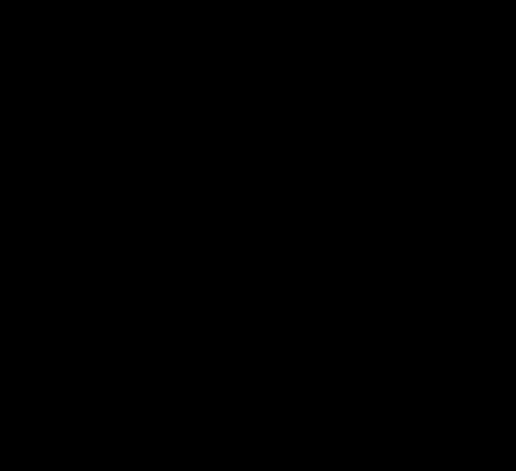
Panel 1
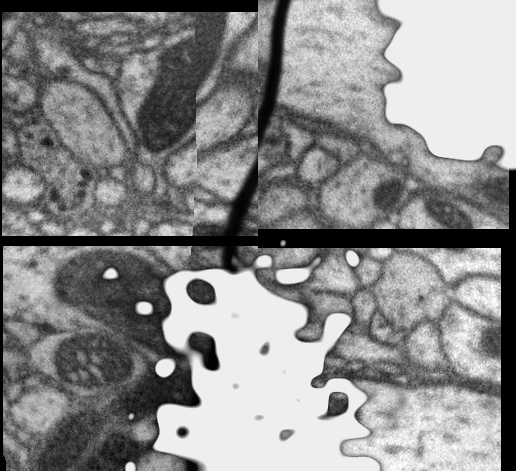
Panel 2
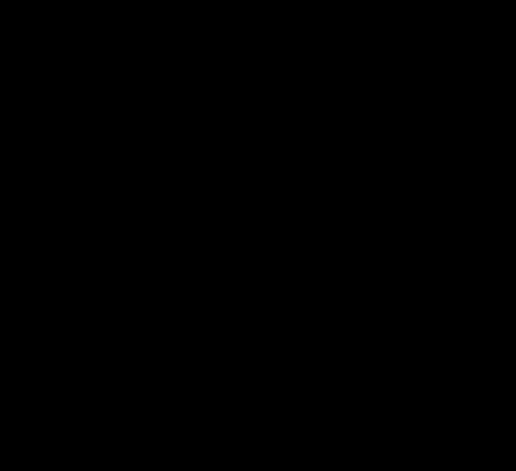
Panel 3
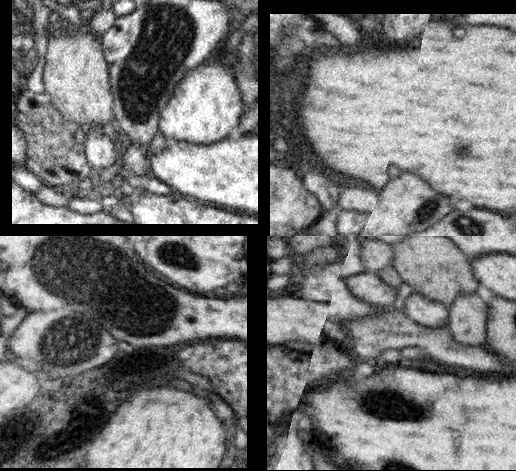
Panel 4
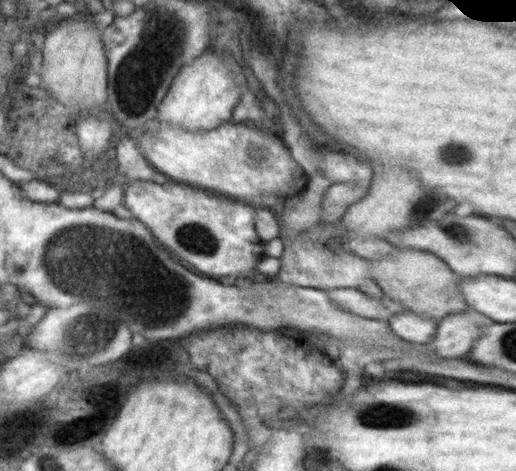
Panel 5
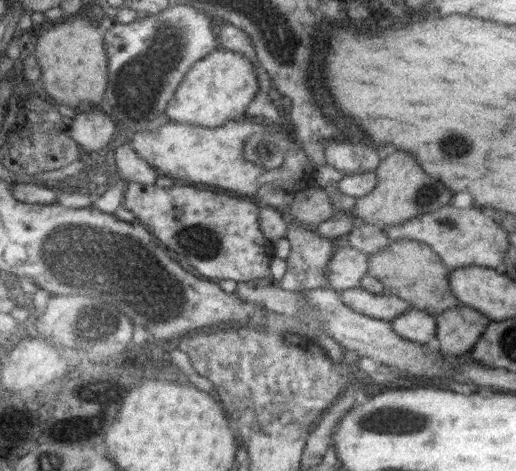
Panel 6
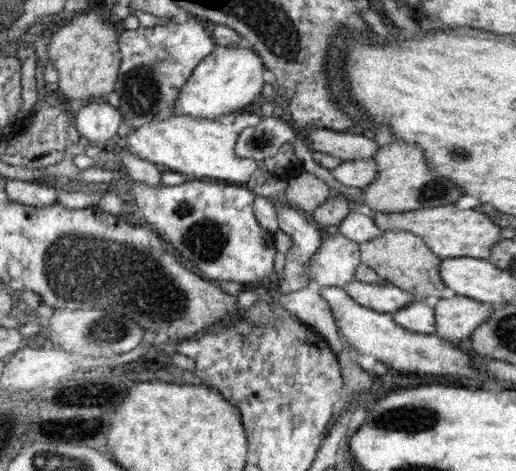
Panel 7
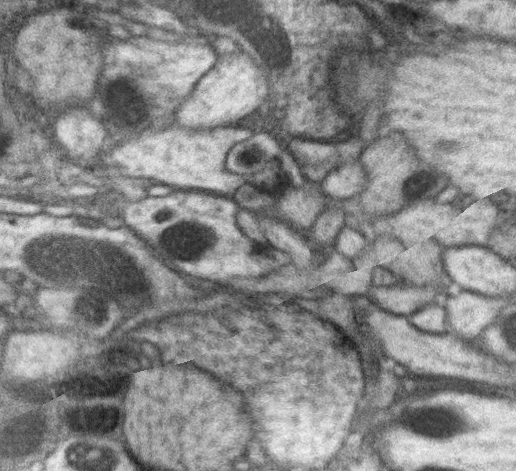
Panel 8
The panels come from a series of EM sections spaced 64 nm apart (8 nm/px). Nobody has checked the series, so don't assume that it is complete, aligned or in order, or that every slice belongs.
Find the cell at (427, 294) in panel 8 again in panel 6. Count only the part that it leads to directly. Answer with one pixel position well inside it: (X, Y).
(385, 308)

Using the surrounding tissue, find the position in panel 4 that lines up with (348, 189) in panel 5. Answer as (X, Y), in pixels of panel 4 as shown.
(360, 214)

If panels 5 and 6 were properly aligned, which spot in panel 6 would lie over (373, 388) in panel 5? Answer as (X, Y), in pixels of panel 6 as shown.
(372, 392)

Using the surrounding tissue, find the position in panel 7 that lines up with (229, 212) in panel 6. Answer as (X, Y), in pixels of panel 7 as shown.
(229, 205)

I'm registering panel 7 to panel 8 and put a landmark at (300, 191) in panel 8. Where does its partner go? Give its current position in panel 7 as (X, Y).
(312, 175)

